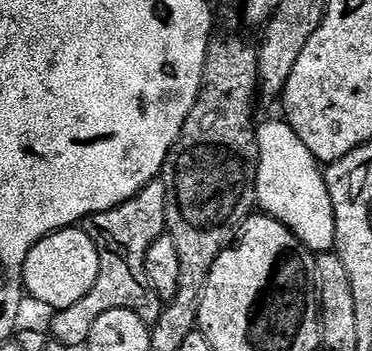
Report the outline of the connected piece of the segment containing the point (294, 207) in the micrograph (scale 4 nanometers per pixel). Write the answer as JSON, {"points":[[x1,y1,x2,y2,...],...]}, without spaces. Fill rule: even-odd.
{"points":[[285,119,259,123,258,133,258,173,256,174,256,204,265,215,279,220,289,228,295,238,305,248,317,254,334,248,336,238,336,218,332,210,332,198,320,162,296,138,296,130],[319,168,319,169,318,169]]}

